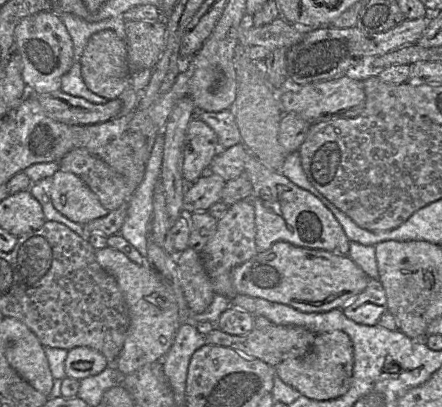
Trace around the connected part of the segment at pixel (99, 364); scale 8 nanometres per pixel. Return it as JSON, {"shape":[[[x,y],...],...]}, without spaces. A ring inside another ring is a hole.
{"shape":[[[75,347],[68,350],[65,360],[67,377],[78,381],[102,372],[109,365],[104,355],[89,347]]]}

